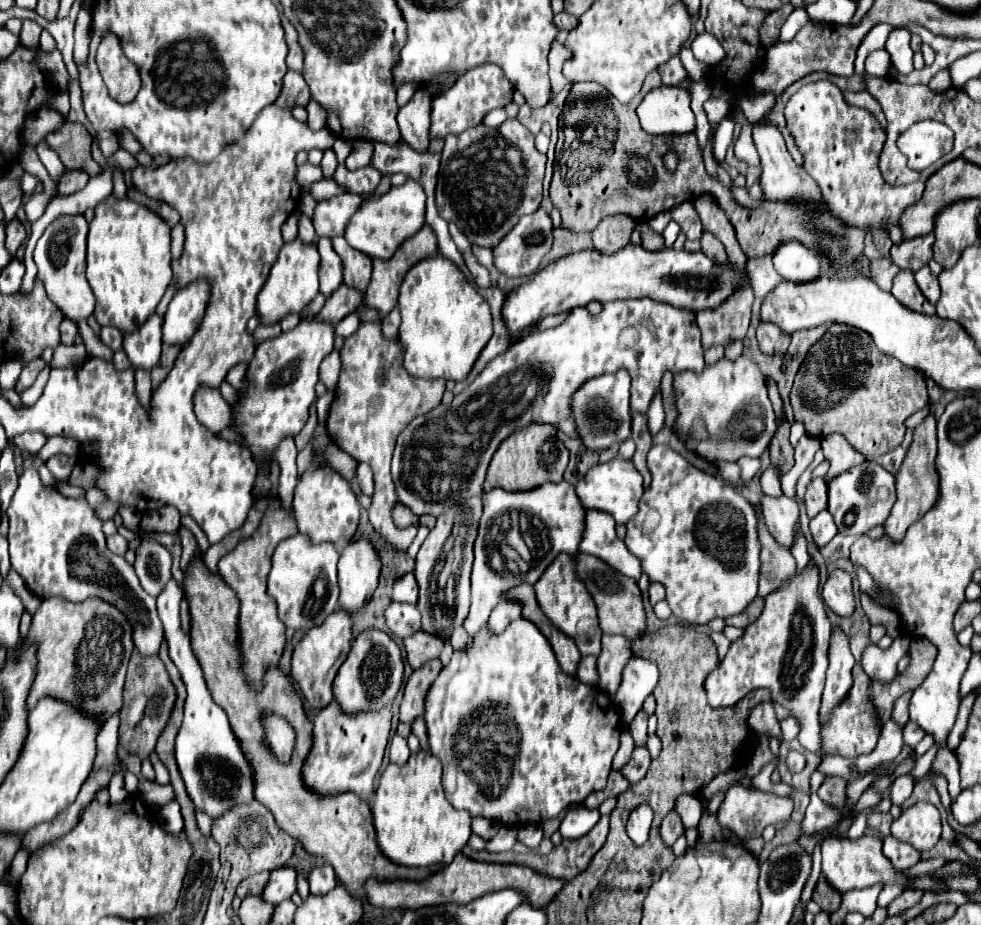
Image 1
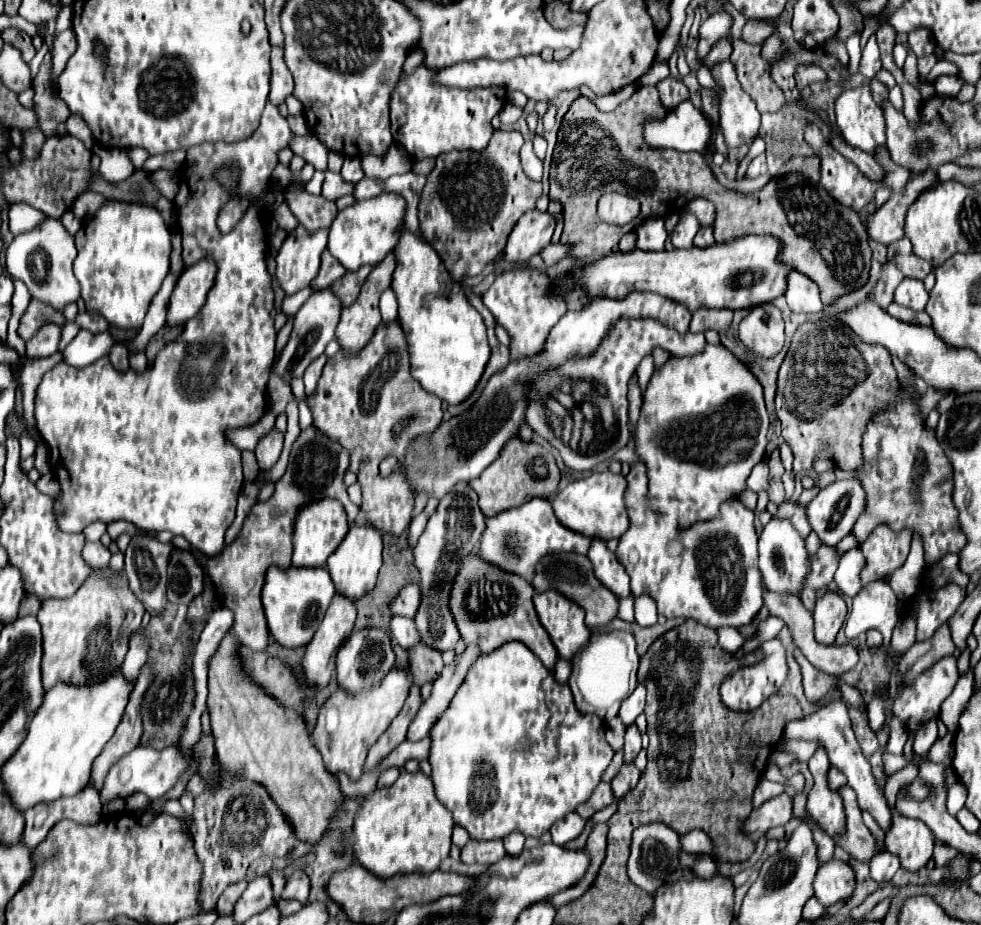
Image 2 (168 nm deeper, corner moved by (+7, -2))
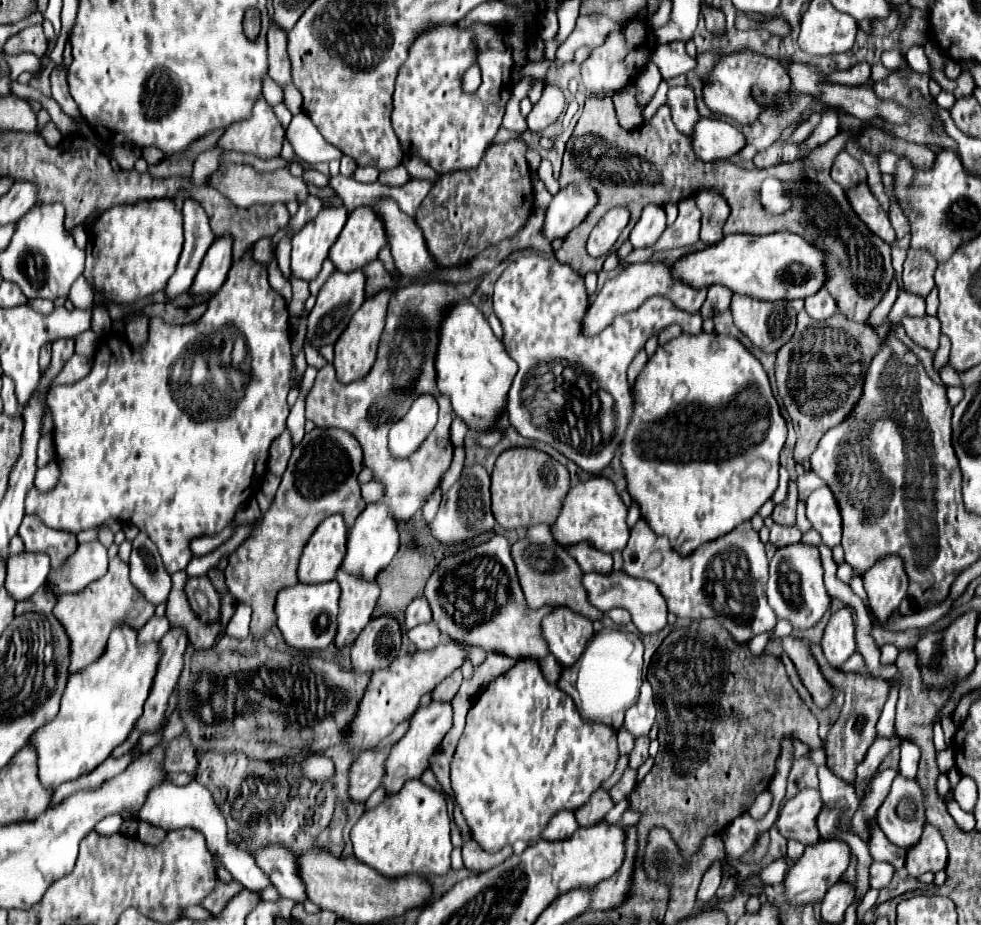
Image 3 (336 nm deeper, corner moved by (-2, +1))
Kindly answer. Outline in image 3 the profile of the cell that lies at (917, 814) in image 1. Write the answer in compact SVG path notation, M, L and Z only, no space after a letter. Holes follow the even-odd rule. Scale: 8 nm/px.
M925 823L925 831L921 833L921 843L917 847L909 847L907 851L907 871L911 877L919 877L927 871L937 873L947 863L947 849L937 827Z

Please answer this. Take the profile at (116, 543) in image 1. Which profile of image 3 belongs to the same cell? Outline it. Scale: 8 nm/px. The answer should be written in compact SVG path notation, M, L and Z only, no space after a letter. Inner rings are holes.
M99 541L81 543L69 557L69 563L63 567L63 571L53 571L53 575L49 575L49 587L55 595L77 593L85 585L105 575L107 563L107 549Z

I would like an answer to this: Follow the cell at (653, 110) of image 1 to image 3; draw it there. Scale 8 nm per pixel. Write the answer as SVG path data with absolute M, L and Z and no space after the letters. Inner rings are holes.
M699 117L693 127L691 143L699 159L717 161L733 157L745 145L745 137L723 119Z

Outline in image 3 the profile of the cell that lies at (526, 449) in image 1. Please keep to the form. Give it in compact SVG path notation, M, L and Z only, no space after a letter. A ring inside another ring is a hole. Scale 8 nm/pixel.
M511 447L499 455L491 473L491 509L503 529L531 527L537 523L553 525L567 491L569 471L539 449Z

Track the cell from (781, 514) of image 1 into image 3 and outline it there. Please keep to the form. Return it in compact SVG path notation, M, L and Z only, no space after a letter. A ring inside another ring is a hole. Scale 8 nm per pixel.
M797 541L791 543L789 547L781 547L781 551L775 551L769 563L767 599L775 615L779 619L789 619L795 629L815 625L829 605L829 595L823 585L823 567L819 559L819 549Z

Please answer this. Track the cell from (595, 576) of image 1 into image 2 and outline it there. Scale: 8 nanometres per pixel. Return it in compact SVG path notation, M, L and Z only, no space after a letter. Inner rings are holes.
M546 554L544 558L538 560L536 564L536 572L532 578L532 588L536 592L546 592L546 590L556 590L562 596L566 596L568 600L576 602L580 608L584 608L586 612L586 626L588 628L598 628L598 626L606 626L610 620L614 620L616 612L618 612L618 598L610 592L604 590L604 586L600 586L600 582L596 582L596 576L592 574L592 564L586 556L580 554Z

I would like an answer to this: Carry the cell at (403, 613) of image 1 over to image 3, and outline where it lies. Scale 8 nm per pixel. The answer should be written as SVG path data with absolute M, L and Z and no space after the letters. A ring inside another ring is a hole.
M425 623L421 627L413 627L407 631L411 643L415 643L417 649L433 649L441 643L441 631L437 631L437 623Z

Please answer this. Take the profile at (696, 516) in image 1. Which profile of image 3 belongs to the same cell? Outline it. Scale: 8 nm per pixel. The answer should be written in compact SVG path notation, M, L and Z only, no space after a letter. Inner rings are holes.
M639 517L631 529L627 547L623 549L623 569L633 577L653 581L665 597L669 611L677 617L713 617L741 645L759 633L769 633L777 623L777 617L765 599L765 545L749 521L741 523L729 535L723 535L713 543L705 543L705 547L699 547L693 555L681 559L681 555L669 547L669 539L663 535L653 535L649 523L645 523L645 517Z

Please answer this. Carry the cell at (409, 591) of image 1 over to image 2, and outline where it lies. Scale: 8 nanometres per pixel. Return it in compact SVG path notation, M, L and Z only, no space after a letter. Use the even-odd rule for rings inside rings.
M404 586L404 590L392 600L392 614L394 616L406 616L406 618L414 618L420 606L422 594L420 594L420 586Z

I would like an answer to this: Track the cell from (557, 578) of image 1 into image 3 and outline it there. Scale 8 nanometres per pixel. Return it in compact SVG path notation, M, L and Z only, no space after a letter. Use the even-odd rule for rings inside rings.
M553 607L541 627L551 655L555 655L563 667L571 667L581 657L587 641L595 633L593 623L583 615L569 611L569 607Z

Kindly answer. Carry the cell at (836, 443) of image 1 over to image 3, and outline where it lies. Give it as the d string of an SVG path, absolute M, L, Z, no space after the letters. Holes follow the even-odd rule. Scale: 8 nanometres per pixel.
M799 501L796 509L796 525L802 533L809 531L812 526L806 517L806 505Z

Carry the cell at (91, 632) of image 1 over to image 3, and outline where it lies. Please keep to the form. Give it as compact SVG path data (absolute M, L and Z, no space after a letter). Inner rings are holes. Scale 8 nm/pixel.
M119 557L109 561L109 571L87 585L79 593L63 593L57 597L57 605L53 609L53 615L57 615L59 623L65 627L65 633L69 635L69 673L77 673L85 667L89 667L93 661L97 661L107 647L107 639L111 631L119 625L129 625L133 629L139 629L151 619L155 611L155 605L151 605L129 581L129 563L121 561Z

